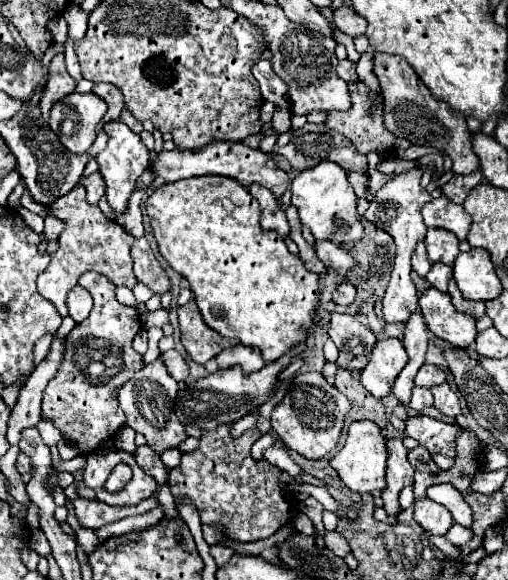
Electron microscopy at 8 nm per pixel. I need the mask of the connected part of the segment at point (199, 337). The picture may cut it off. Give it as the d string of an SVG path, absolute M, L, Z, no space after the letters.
M189 300L185 306L179 306L177 314L181 326L181 342L193 362L205 364L227 346L237 344L235 340L227 340L221 334L215 334L215 330L203 324L203 318L193 300Z

